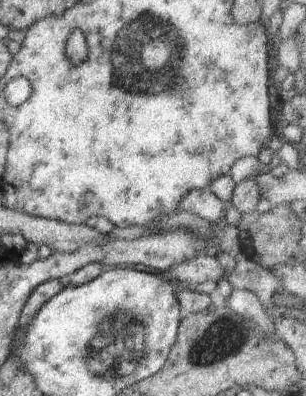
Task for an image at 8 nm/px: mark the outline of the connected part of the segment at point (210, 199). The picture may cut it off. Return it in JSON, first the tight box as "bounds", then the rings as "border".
{"bounds":[179,187,227,222],"border":[[[207,187],[188,192],[179,203],[179,209],[197,215],[209,222],[222,222],[227,203]]]}

